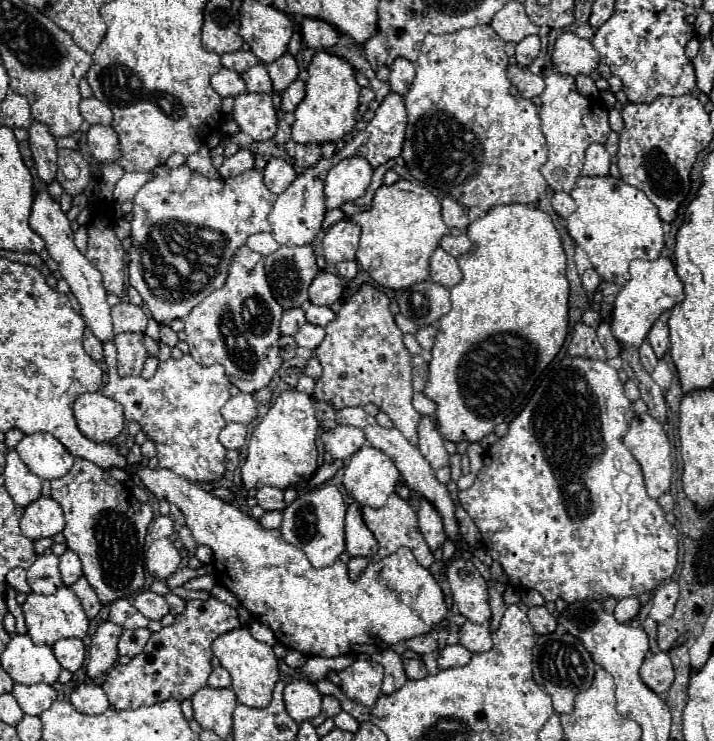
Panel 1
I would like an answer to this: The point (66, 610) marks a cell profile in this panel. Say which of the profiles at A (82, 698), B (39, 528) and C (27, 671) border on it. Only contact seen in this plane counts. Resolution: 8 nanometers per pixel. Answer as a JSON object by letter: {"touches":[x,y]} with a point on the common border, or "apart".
{"A":"apart","B":"apart","C":{"touches":[35,642]}}

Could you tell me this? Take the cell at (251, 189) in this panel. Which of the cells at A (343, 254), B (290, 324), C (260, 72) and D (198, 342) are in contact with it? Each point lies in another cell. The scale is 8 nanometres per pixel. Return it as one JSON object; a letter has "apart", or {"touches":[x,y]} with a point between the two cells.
{"A":"apart","B":"apart","C":"apart","D":{"touches":[217,288]}}

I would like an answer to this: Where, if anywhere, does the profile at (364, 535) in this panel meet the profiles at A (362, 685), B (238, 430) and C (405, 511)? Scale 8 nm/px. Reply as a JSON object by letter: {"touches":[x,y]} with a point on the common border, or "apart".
{"A":"apart","B":"apart","C":{"touches":[368,529]}}

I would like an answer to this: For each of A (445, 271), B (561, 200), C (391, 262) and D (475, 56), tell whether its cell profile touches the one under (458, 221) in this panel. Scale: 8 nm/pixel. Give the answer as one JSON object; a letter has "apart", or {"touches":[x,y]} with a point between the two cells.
{"A":"apart","B":"apart","C":{"touches":[441,215]},"D":{"touches":[457,201]}}

